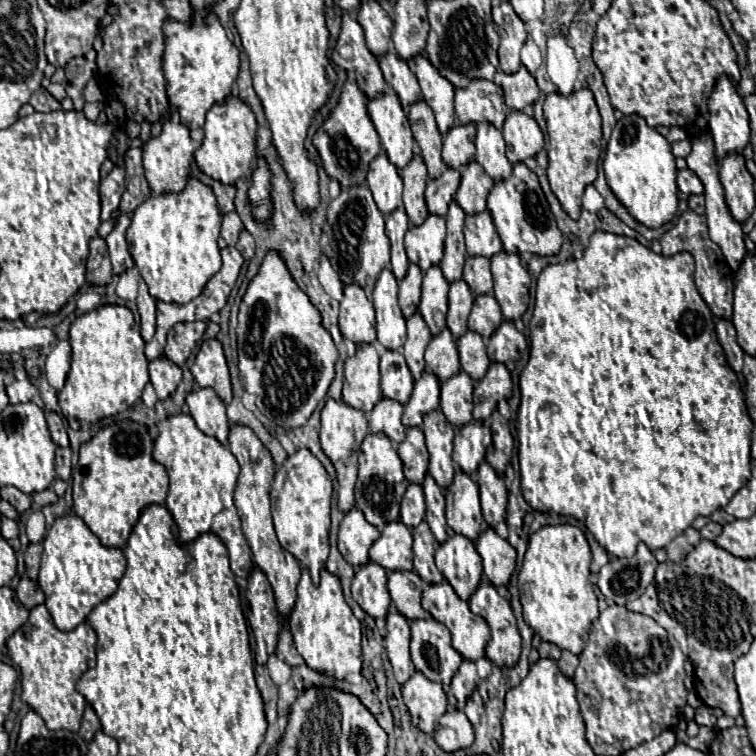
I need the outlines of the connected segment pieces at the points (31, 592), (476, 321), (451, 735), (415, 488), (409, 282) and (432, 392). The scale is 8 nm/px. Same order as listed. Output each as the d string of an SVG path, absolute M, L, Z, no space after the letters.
M21 578L21 582L19 582L19 586L17 586L15 592L17 592L19 602L21 602L27 610L31 610L31 608L35 608L35 606L39 606L39 604L45 602L43 590L41 590L33 580L29 580L29 578Z
M493 294L475 296L473 310L469 314L469 328L479 332L487 340L487 336L491 336L491 328L495 328L499 320L503 320L503 314L495 296Z
M451 708L439 718L439 726L435 730L435 742L445 752L455 752L459 748L469 748L473 744L473 726L463 710Z
M409 484L407 492L401 500L401 522L413 528L425 516L425 496L419 484Z
M409 264L405 278L399 282L399 306L405 318L417 312L419 298L421 298L421 280L423 280L421 268L417 264Z
M425 370L419 380L415 380L413 392L409 402L403 410L403 424L405 426L419 426L423 422L423 416L439 406L439 378Z

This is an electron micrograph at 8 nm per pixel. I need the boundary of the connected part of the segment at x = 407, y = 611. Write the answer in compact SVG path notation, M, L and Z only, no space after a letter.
M413 570L389 572L387 588L389 588L395 608L399 612L403 612L403 616L407 616L409 620L429 616L429 612L423 610L423 606L421 606L421 592L425 588L425 582L419 578L417 572L413 572Z

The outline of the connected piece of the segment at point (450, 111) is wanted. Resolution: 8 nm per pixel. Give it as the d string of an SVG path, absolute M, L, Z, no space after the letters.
M417 54L413 58L415 76L421 86L423 100L429 104L437 118L439 130L445 134L451 124L455 124L455 108L453 108L453 84L439 74L439 70L429 62L427 56Z

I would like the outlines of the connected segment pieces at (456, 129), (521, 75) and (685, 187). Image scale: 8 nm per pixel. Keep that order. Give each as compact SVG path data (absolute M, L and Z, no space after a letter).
M455 124L443 136L443 160L451 168L463 168L475 154L475 124Z
M521 66L517 72L507 74L501 68L495 72L495 84L503 88L503 96L509 108L523 110L523 106L533 104L539 98L539 88L533 74Z
M687 168L677 172L677 186L679 186L679 190L681 190L685 196L703 194L703 184L701 184L701 180L699 180L691 170L687 170Z

